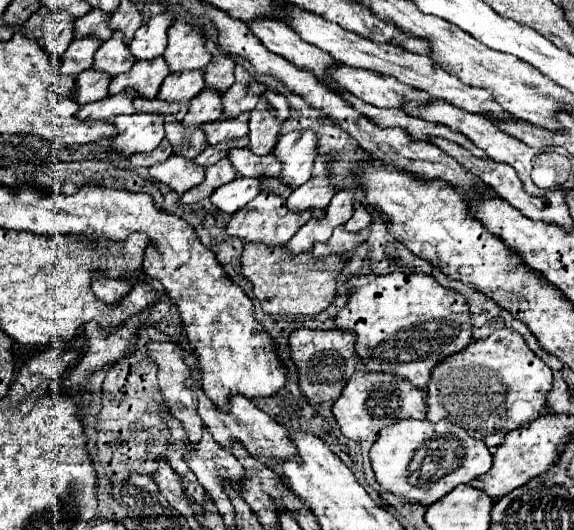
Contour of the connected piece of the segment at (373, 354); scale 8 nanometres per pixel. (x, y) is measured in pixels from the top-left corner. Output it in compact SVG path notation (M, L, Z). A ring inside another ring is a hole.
M356 275L346 305L334 317L338 329L358 335L356 353L368 371L392 373L408 379L418 389L430 381L430 373L442 359L458 353L472 341L470 311L466 299L454 289L442 287L428 275Z

